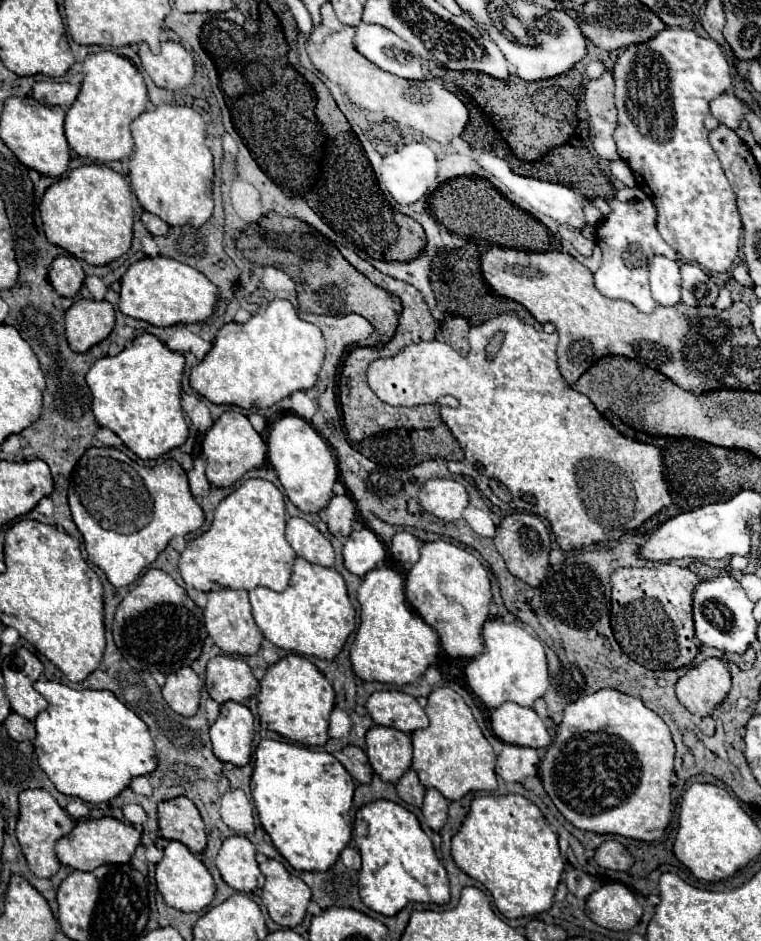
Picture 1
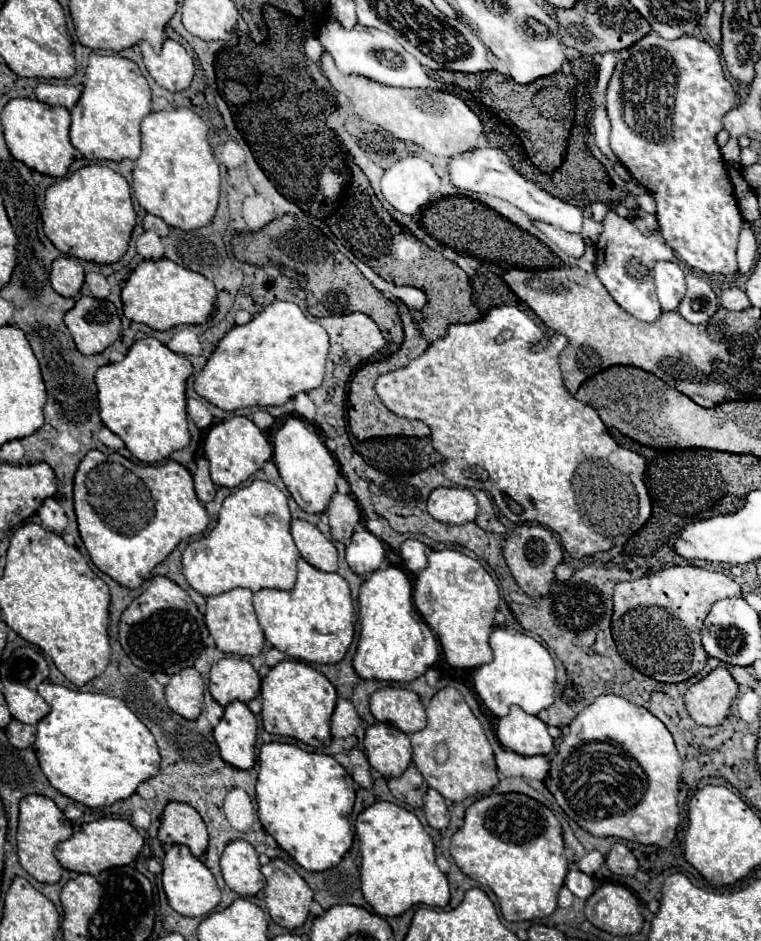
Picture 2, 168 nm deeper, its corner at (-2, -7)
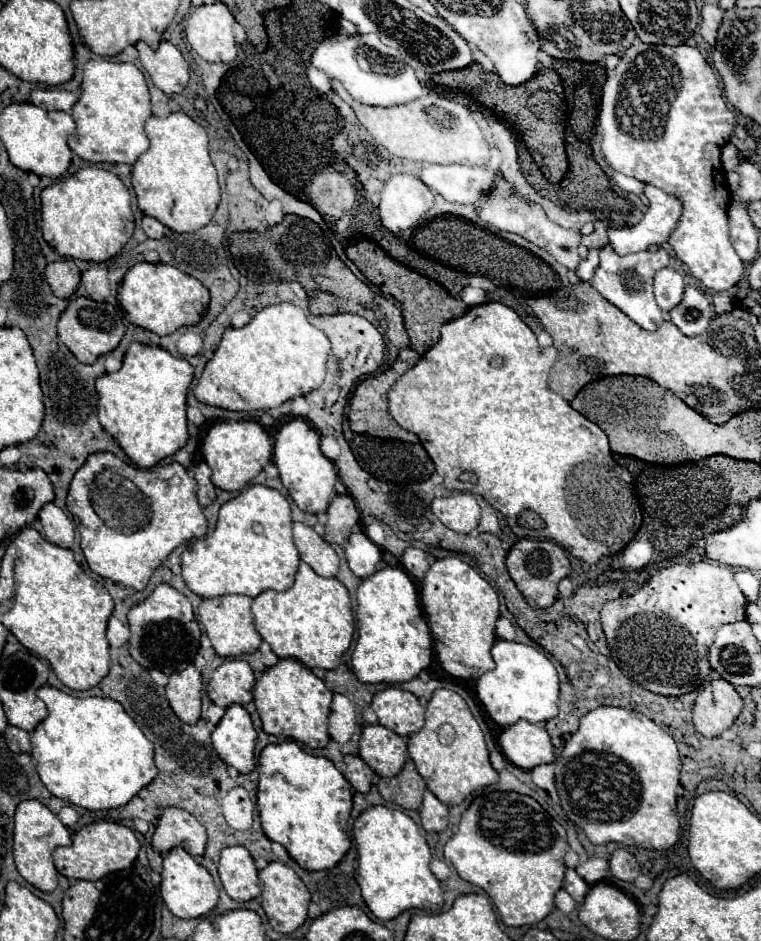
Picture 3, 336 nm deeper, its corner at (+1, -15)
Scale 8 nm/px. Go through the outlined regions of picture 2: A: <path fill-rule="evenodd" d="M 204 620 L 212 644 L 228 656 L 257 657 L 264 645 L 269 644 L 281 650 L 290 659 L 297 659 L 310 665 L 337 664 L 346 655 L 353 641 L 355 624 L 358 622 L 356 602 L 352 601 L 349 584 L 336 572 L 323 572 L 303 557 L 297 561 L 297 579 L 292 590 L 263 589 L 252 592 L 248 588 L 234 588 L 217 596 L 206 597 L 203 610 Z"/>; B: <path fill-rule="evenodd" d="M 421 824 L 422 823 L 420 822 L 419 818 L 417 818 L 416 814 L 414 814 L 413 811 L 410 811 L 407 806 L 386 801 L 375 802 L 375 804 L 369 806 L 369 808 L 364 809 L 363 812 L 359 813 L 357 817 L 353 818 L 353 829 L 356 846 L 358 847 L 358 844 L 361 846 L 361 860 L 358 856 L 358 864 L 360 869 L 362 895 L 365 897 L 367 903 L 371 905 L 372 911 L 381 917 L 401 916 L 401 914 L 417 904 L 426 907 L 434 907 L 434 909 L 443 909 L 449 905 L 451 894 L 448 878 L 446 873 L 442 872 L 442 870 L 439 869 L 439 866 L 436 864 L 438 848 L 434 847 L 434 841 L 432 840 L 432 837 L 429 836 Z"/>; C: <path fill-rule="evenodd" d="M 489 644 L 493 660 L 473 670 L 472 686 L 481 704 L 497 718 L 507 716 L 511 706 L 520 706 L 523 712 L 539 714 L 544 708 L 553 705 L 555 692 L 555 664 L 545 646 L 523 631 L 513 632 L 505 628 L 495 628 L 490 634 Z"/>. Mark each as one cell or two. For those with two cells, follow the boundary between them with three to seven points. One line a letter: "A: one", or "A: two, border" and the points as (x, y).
A: two, border (253, 593), (251, 598), (253, 611), (267, 643)
B: one
C: one

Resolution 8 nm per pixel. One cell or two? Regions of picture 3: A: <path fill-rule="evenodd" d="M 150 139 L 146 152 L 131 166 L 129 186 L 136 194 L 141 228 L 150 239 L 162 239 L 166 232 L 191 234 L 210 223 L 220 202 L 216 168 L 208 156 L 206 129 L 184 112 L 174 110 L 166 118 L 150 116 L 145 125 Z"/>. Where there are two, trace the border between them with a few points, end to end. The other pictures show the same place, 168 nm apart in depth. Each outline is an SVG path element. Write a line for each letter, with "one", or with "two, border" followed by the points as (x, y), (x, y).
A: two, border (142, 215), (146, 214), (155, 217), (168, 231)

